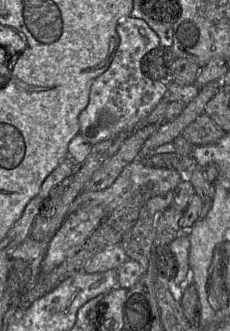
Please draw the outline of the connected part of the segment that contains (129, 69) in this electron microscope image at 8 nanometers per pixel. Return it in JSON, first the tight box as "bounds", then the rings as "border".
{"bounds":[79,16,167,145],"border":[[[132,16],[116,26],[119,45],[109,67],[92,83],[89,102],[79,114],[80,134],[94,145],[120,133],[132,133],[157,104],[167,96],[165,81],[152,81],[141,73],[141,58],[160,46],[159,36],[146,22]]]}

